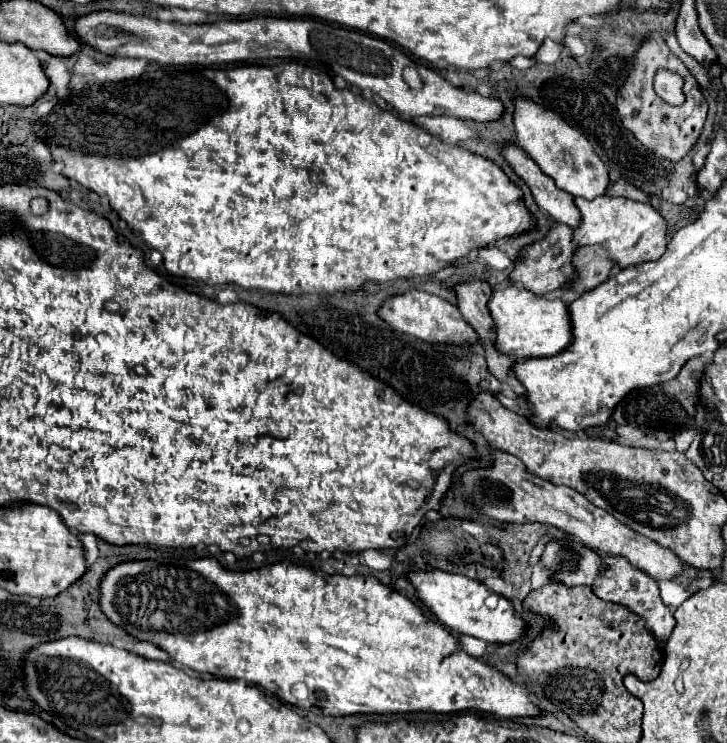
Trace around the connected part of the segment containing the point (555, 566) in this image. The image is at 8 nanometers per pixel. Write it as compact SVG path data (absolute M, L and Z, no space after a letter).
M569 534L549 540L543 546L539 562L551 572L553 582L565 586L593 586L597 576L605 570L599 554L583 542L573 540Z

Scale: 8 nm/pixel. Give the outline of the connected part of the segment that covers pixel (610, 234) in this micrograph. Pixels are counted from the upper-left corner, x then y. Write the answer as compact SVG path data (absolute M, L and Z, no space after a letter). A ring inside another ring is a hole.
M599 196L595 200L573 198L573 202L581 212L581 222L577 228L573 228L573 240L579 246L599 244L609 252L609 258L619 268L639 266L643 262L657 260L665 252L667 224L665 218L651 204L613 196Z

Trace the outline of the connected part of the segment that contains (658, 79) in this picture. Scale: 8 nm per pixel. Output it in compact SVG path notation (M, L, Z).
M657 70L653 78L655 92L669 104L683 104L685 94L683 94L683 78L675 74L673 70Z

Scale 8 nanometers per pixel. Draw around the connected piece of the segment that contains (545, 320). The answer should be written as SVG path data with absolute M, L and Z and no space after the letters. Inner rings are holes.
M525 288L495 290L489 300L489 312L495 322L495 348L511 360L527 360L535 356L555 356L571 342L571 322L563 300L539 298Z

